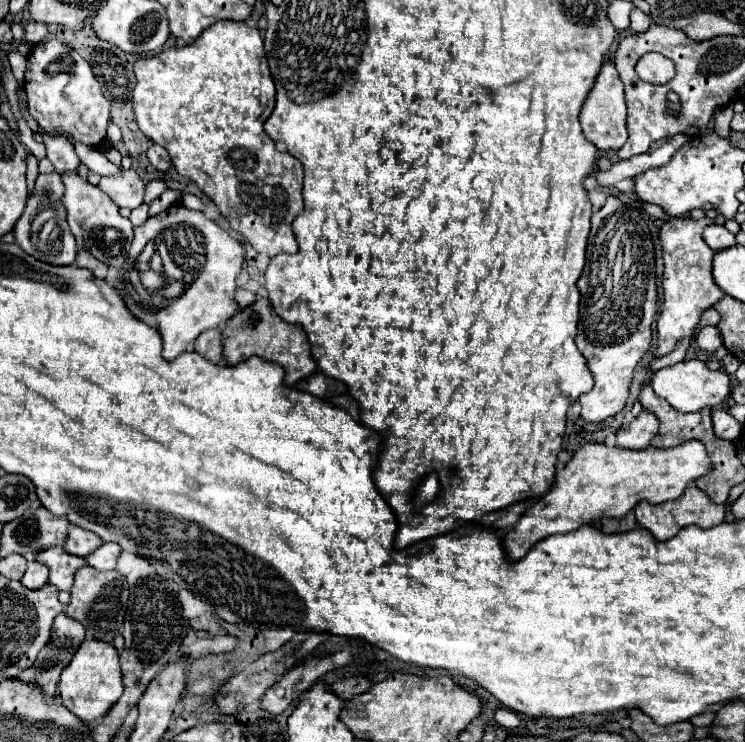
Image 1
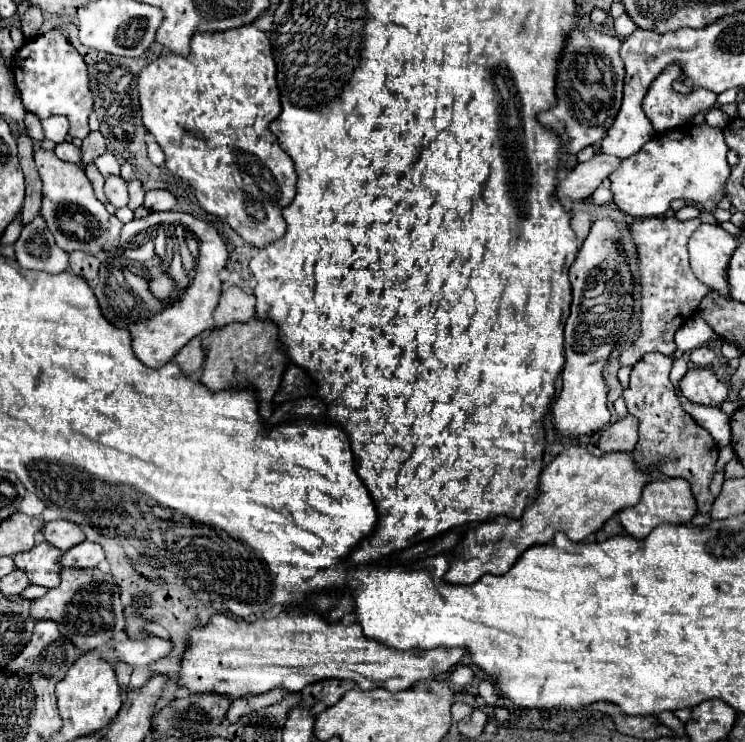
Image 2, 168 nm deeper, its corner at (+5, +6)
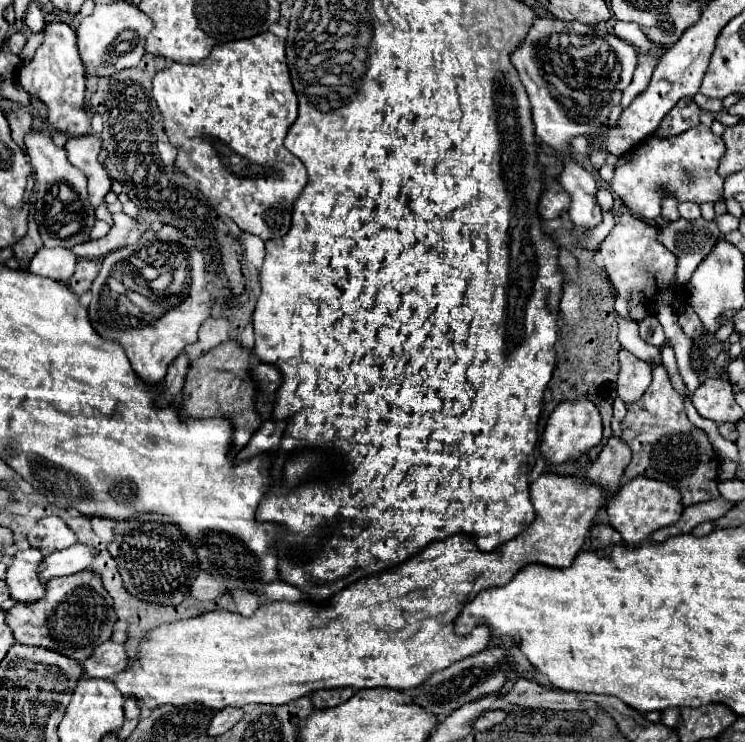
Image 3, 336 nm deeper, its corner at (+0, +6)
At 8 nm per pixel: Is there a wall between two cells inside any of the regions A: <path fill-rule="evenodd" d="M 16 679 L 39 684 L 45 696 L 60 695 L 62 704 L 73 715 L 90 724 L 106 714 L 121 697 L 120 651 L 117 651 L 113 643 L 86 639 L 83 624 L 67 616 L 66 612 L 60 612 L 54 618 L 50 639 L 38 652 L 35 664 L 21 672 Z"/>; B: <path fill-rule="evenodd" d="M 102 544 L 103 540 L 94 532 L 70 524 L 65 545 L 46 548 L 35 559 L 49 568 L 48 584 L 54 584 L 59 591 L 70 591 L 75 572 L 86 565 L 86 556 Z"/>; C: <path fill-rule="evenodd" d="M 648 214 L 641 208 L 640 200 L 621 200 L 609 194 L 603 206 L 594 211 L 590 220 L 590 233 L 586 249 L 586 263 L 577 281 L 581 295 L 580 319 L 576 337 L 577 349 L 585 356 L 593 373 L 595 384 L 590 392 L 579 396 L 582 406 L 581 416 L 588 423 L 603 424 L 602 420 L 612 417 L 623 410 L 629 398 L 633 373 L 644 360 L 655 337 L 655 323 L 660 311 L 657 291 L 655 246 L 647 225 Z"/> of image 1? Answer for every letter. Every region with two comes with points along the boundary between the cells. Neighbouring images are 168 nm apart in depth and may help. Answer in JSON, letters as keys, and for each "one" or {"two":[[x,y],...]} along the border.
{"A":{"two":[[85,639],[75,649],[68,664],[59,674],[58,694]]},"B":{"two":[[64,545],[63,547],[66,551],[85,557]]},"C":"one"}

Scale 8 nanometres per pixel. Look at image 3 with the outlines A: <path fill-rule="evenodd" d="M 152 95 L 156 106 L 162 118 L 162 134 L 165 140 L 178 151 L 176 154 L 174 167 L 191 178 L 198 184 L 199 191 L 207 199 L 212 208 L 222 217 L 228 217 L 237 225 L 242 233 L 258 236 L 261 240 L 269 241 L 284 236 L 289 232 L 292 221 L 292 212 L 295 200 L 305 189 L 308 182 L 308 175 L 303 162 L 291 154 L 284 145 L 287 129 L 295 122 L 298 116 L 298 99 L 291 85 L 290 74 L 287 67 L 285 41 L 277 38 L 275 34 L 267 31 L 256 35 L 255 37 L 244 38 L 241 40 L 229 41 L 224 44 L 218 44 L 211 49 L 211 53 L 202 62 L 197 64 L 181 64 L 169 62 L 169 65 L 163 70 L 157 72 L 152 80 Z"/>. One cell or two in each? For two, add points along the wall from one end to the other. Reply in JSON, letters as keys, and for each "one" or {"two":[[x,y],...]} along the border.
{"A":"one"}

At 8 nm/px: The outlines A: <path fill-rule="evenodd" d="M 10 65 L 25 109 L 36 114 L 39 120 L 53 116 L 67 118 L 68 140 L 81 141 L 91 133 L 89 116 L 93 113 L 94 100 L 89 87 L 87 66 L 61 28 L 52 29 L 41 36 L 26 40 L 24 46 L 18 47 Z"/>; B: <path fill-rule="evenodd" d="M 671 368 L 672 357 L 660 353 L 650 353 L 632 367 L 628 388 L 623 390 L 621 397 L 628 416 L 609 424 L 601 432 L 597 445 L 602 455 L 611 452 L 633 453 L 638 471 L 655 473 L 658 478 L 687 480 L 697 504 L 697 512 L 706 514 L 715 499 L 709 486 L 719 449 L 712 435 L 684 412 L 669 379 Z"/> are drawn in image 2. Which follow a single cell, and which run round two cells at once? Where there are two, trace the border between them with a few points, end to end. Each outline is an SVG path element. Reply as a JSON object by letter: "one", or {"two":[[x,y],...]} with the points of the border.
{"A":"one","B":{"two":[[628,415],[637,422],[638,437],[633,452]]}}

